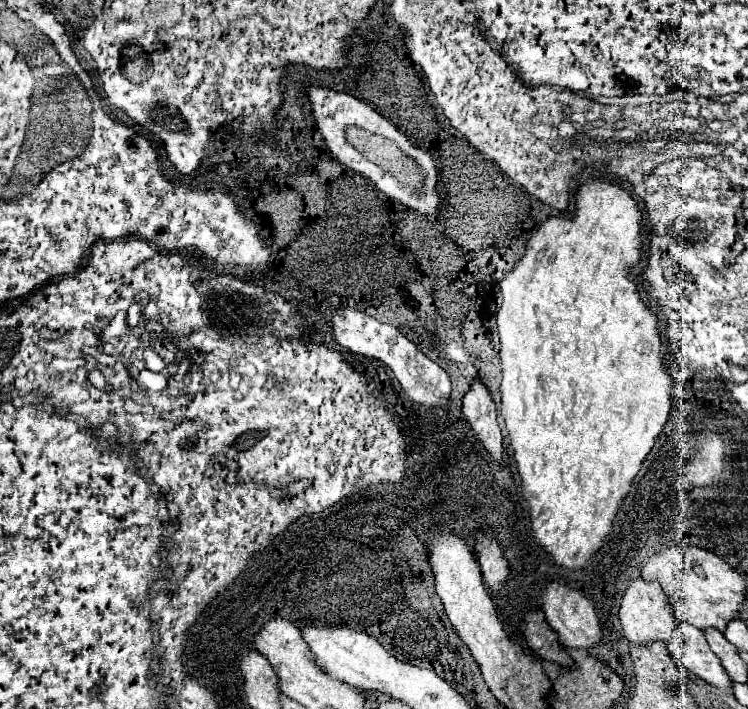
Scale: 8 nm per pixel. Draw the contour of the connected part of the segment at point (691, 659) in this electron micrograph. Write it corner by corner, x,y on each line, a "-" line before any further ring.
680,622
676,624
672,638
666,642
666,648
672,660
682,668
686,668
688,672
718,686
720,690
732,692
732,684
724,674
720,658
710,650
702,630
686,622

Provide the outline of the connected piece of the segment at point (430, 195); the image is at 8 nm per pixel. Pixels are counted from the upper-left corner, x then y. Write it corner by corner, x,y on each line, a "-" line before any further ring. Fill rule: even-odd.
308,86
306,96
312,106
312,116
318,132
322,134
330,154
342,166
366,176
378,190
386,192
386,196
420,214
426,214
428,218
434,218
440,212
442,196
436,190
438,170
432,156
424,148
410,144
410,140
400,130
396,130
392,122
346,92
336,92
326,86
-
372,148
374,160
370,160
368,156

